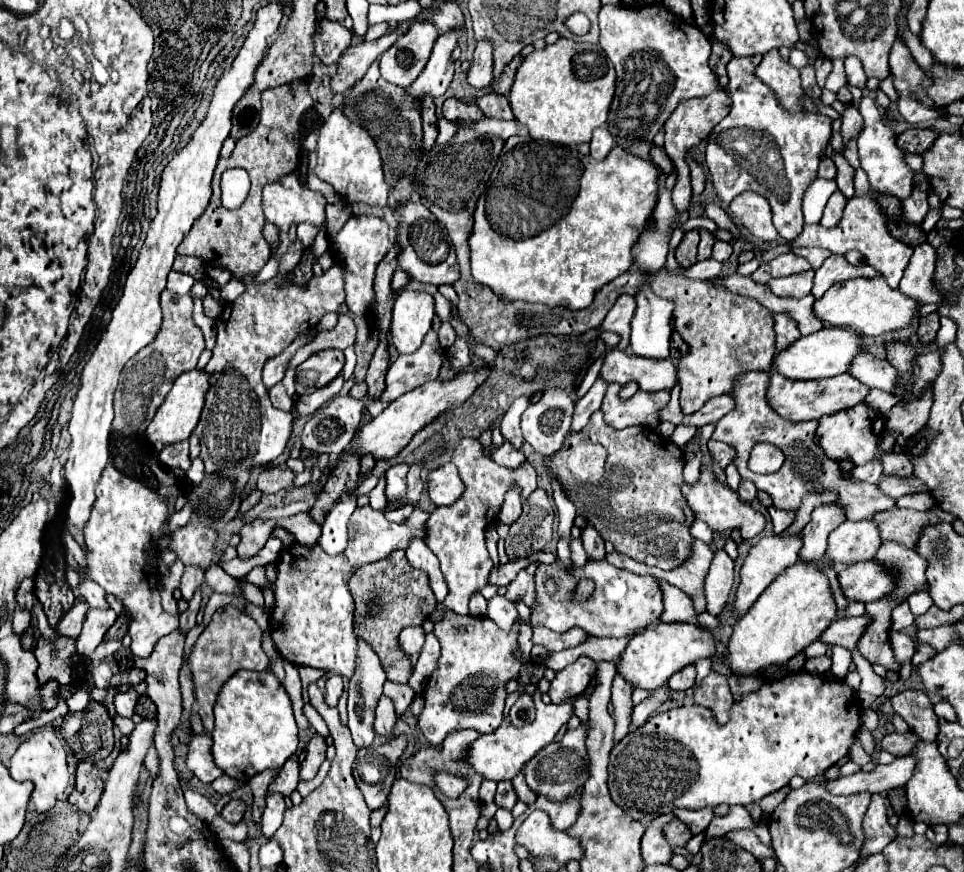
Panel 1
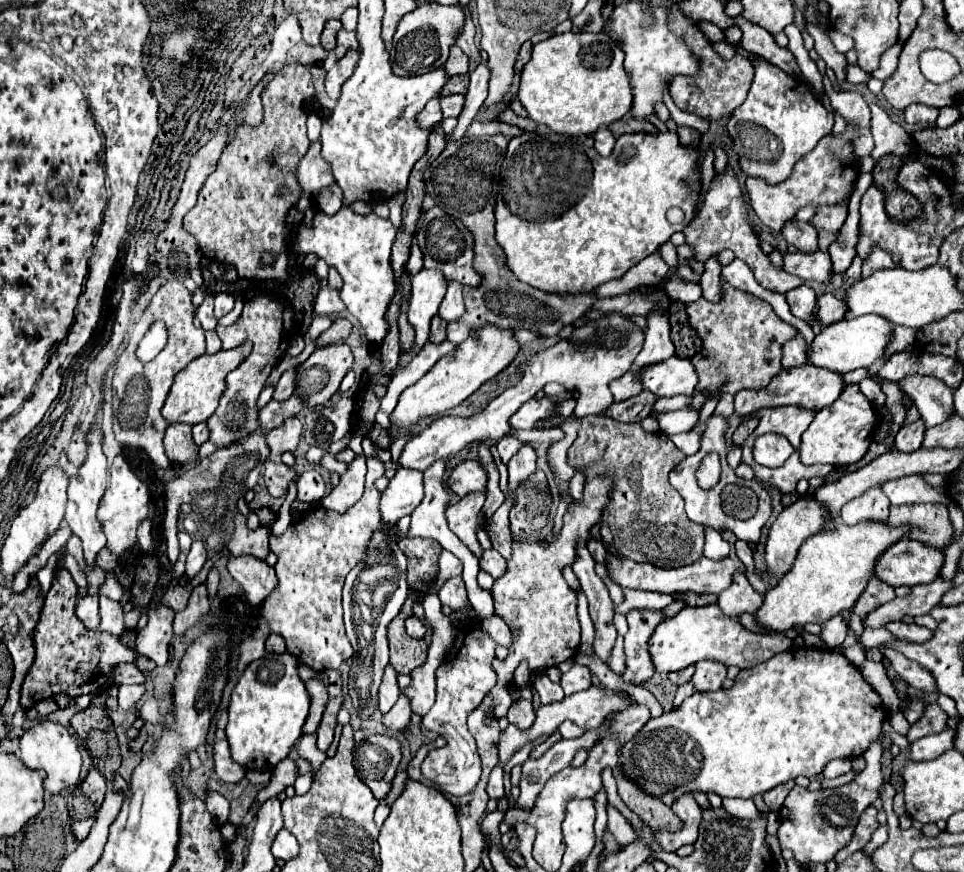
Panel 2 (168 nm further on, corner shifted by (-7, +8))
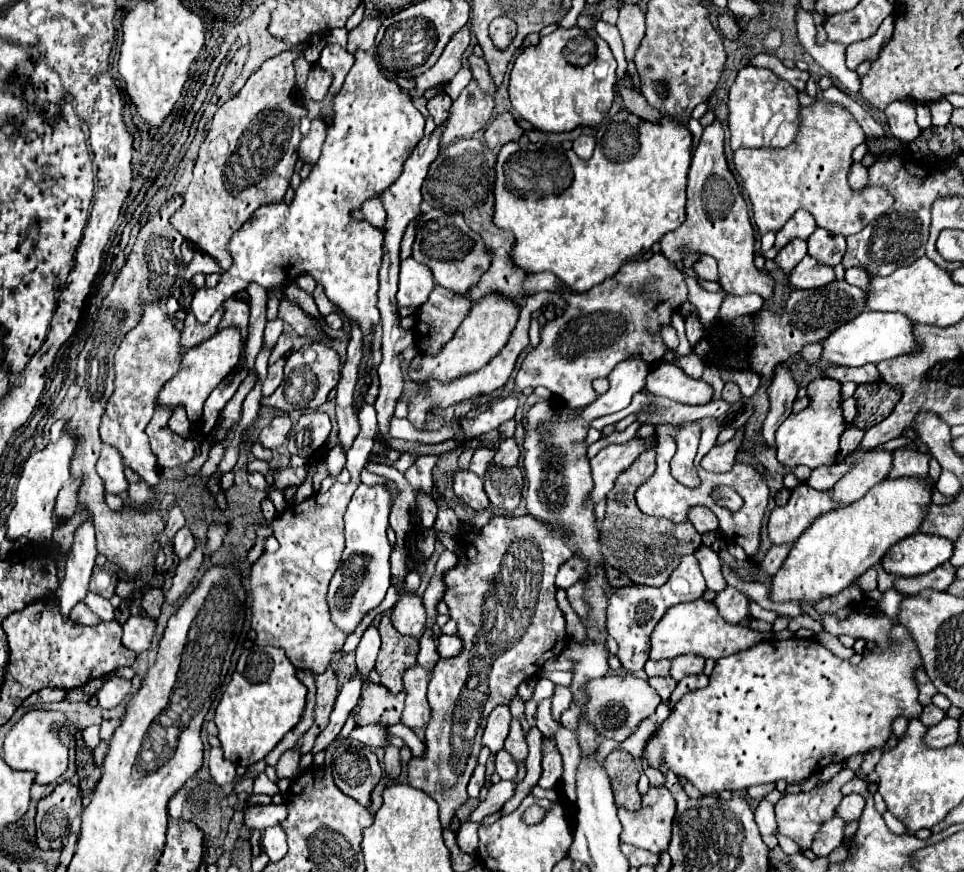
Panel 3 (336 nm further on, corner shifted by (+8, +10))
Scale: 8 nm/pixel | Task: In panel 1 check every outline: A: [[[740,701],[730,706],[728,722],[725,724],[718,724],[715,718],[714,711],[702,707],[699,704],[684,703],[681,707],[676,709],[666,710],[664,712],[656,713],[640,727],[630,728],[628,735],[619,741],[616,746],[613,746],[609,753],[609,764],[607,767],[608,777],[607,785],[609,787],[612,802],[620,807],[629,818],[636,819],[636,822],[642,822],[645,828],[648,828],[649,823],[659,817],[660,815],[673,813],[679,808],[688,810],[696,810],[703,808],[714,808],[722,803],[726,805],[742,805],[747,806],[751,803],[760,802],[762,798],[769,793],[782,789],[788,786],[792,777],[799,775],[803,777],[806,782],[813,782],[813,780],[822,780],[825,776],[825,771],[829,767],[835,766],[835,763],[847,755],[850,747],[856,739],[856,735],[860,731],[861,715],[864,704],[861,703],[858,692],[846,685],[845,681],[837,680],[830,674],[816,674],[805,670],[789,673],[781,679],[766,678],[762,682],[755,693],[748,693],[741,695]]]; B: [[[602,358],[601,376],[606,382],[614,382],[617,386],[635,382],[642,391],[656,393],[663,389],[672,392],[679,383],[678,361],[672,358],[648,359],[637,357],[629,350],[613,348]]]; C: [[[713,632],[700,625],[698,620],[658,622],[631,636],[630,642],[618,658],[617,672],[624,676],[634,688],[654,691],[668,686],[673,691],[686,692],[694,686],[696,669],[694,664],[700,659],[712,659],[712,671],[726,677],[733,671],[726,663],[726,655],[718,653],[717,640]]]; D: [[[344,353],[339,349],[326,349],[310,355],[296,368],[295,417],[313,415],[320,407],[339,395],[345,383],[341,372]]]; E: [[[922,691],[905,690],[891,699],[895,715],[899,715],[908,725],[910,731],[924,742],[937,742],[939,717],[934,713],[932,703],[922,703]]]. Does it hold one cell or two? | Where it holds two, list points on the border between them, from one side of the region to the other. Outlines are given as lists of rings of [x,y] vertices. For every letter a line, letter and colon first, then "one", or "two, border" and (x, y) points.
A: one
B: one
C: two, border (693, 665), (688, 664), (676, 672), (666, 682), (667, 685)
D: two, border (341, 374), (336, 376), (327, 385), (321, 386), (312, 392), (299, 394), (296, 397)
E: one

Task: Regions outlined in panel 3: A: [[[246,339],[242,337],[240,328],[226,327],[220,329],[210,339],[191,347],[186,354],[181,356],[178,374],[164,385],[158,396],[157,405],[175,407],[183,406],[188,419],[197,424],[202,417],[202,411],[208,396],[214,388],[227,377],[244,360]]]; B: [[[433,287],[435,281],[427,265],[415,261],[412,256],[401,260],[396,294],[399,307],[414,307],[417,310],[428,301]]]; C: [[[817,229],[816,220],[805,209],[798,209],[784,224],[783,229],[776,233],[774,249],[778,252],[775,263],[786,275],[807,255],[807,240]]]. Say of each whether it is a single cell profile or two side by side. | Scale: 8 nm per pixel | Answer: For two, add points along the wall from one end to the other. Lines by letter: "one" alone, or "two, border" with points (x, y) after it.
A: one
B: one
C: two, border (806, 242), (800, 239), (793, 239), (778, 252)

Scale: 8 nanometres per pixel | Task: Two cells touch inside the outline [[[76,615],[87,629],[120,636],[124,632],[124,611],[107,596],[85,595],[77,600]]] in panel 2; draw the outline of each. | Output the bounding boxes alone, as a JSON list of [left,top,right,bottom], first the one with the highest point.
[[76,594,100,630],[99,596,124,636]]

